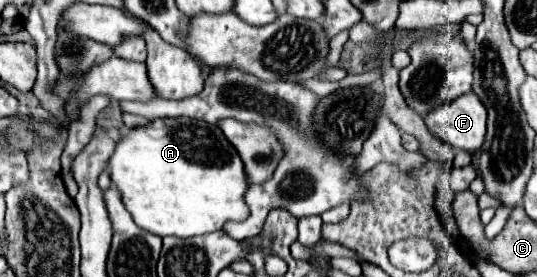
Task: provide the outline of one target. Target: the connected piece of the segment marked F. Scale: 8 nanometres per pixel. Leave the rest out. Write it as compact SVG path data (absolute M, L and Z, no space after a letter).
M475 92L459 96L455 102L443 104L425 116L425 124L443 142L469 154L481 150L487 132L487 110Z

